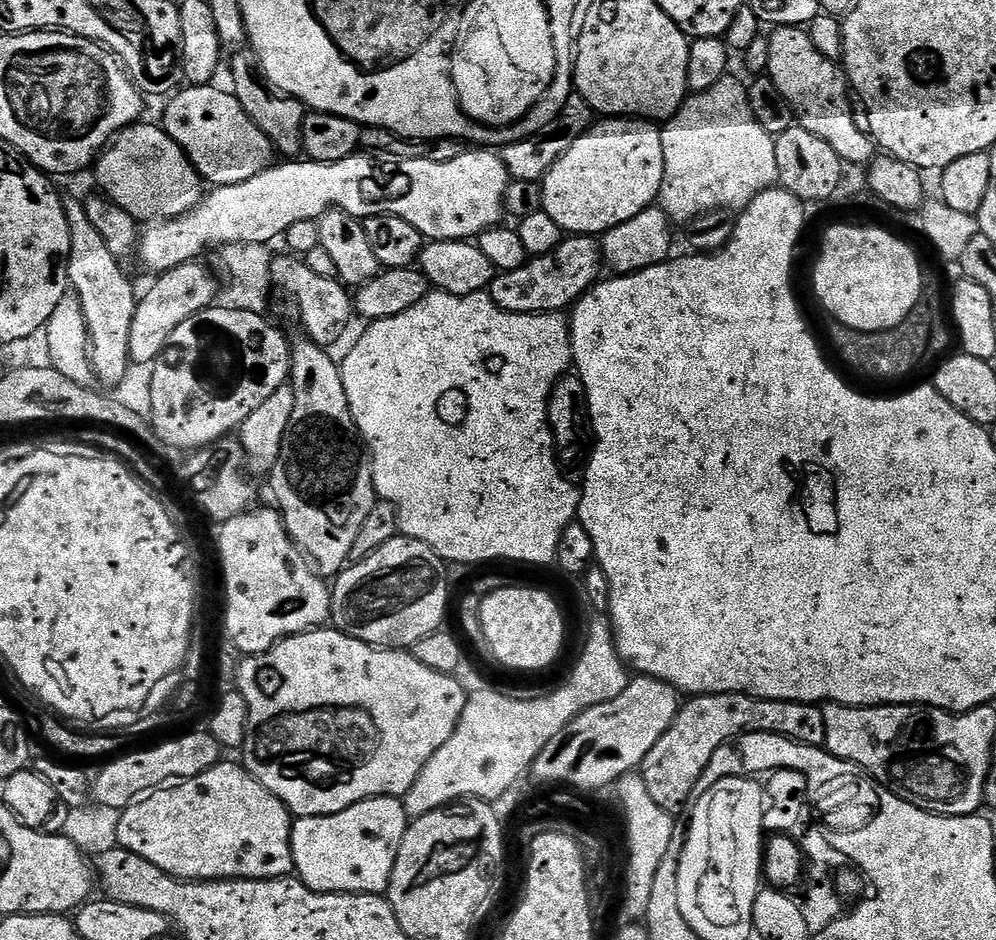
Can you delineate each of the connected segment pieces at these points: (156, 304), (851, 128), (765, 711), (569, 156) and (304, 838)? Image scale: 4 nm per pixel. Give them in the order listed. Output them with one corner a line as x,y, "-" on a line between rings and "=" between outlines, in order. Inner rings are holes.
200,262
183,264
174,270
157,275
153,279
156,281
153,282
152,289
145,296
143,293
139,297
136,313
134,314
134,322
130,326
130,358
133,365
146,364
146,366
152,366
168,346
168,339
174,330
192,315
198,314
199,311
209,308
214,304
214,301
217,299
215,298
216,280
212,277
211,270
203,268
202,265
203,263
=
773,27
770,33
772,36
767,37
766,75
792,108
795,123
810,130
810,134
818,134
818,138
827,142
845,165
867,165
877,155
878,148
871,135
862,127
861,121
859,124
852,113
852,104
848,101
850,85
837,61
827,60
818,54
818,49
814,47
814,42
810,42
803,27
=
737,692
693,696
681,707
666,734
662,734
658,742
654,742
650,754
646,754
644,763
638,769
638,775
646,782
650,798
654,798
654,802
658,802
664,812
679,813
679,808
693,799
694,786
698,786
702,770
710,766
714,750
725,747
745,732
778,734
797,740
799,744
818,748
824,742
824,713
815,704
756,700
752,696
743,696
=
604,118
599,122
593,123
592,127
588,129
588,132
582,134
582,138
578,138
578,142
574,142
574,146
570,146
570,150
566,150
566,154
562,154
562,158
558,158
558,162
554,162
554,166
545,174
540,184
542,202
544,203
542,211
550,214
550,218
554,218
554,222
558,222
558,226
565,234
599,237
601,234
609,232
614,226
618,226
622,222
630,222
630,218
642,214
644,208
653,207
657,203
660,195
663,177
664,159
662,158
660,128
655,123
639,118
=
375,796
338,814
297,819
292,825
292,862
295,875
315,892
359,892
365,896
387,893
390,874
394,870
400,843
409,823
410,817
404,809
403,799
394,796

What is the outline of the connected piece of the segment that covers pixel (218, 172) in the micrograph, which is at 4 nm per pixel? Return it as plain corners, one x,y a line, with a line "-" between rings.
212,84
181,87
167,101
162,127
196,167
201,181
208,183
209,180
212,186
234,186
273,167
274,149
270,138
266,138
246,110
242,110
242,102
238,102
236,95
216,87

